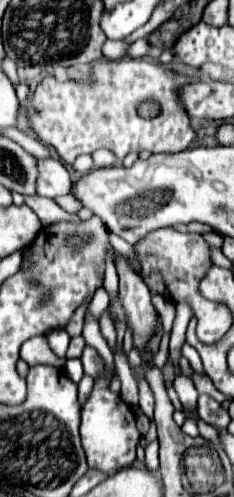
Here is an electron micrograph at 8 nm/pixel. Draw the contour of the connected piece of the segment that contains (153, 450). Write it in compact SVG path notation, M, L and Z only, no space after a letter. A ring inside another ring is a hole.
M151 441L145 449L145 463L147 463L147 469L155 471L159 467L159 443L157 441Z

